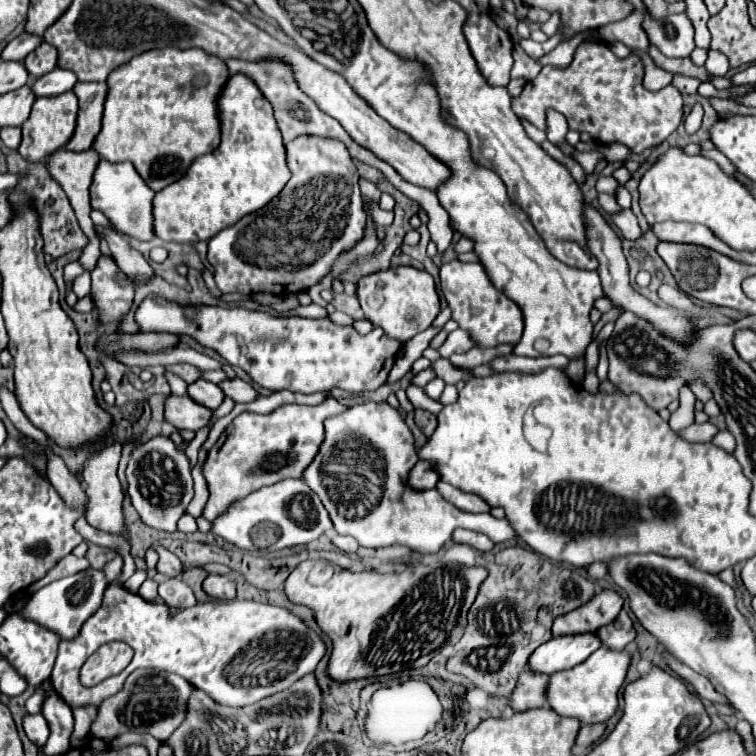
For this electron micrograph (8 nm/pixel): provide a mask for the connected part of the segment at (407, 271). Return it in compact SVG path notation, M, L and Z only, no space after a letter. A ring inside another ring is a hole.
M397 266L361 278L357 286L357 296L365 318L371 320L373 326L383 328L387 336L399 342L407 342L415 334L427 330L439 314L439 296L435 290L433 276L411 266Z

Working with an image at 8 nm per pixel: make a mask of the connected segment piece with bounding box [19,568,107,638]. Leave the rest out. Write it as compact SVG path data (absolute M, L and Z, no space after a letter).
M87 568L83 572L77 572L73 576L55 580L51 584L47 584L45 588L41 588L39 592L35 592L25 610L21 610L19 614L29 616L29 620L39 622L41 626L47 626L51 630L55 630L61 638L73 638L75 634L79 634L83 622L97 612L97 608L101 606L101 598L103 598L103 590L107 588L107 580L103 576L101 570L95 568Z

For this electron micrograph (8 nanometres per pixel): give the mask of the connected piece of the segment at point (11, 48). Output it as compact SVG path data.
M23 32L23 34L19 34L17 38L13 38L13 40L7 44L7 48L3 50L1 56L3 56L3 60L21 62L21 60L25 60L27 54L29 54L31 50L35 50L41 42L43 42L43 40L41 40L39 36L29 34L29 32Z

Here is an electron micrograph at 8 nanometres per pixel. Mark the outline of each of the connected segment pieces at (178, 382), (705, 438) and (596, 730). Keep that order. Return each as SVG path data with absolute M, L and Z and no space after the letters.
M165 371L165 377L170 385L171 394L177 394L177 395L186 394L188 385L179 376L169 371Z
M705 422L705 424L691 424L689 428L681 430L679 434L681 434L687 442L711 442L717 432L719 432L717 426L713 426L711 422Z
M607 722L583 724L581 730L579 730L579 734L577 734L577 744L581 744L581 746L591 746L591 744L595 744L595 742L603 736L605 728L607 728Z

